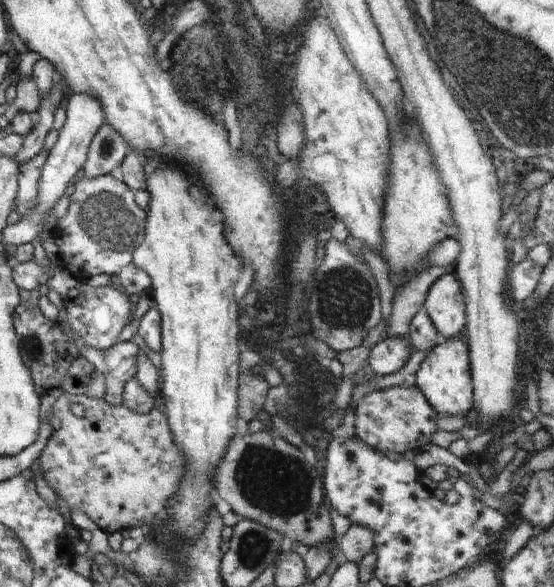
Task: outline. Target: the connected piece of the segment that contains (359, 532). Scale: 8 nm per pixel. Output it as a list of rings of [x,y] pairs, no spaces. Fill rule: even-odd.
[[[352,525],[344,535],[336,534],[335,540],[346,562],[359,565],[361,560],[373,551],[373,532],[358,525]]]

